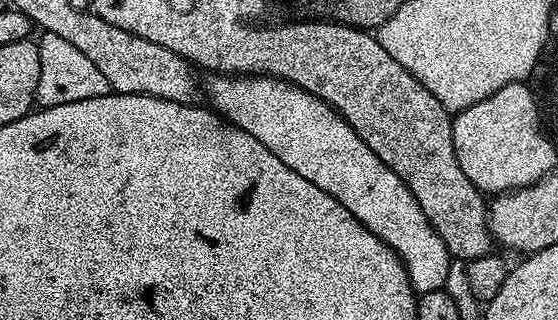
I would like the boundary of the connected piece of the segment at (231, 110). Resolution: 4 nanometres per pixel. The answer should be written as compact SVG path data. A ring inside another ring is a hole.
M218 74L210 84L210 100L213 111L224 120L235 124L240 130L252 134L256 142L264 142L280 162L287 164L300 178L308 178L312 186L320 186L324 194L332 194L348 214L352 214L365 228L372 230L380 242L384 242L398 255L410 279L415 293L441 292L448 277L448 268L452 259L448 246L440 242L440 234L432 230L428 218L424 218L424 210L416 198L412 198L412 190L392 174L392 170L382 167L379 160L367 152L360 134L348 126L348 122L332 106L324 103L319 96L308 94L295 84L279 80L277 76L240 76L237 74Z

